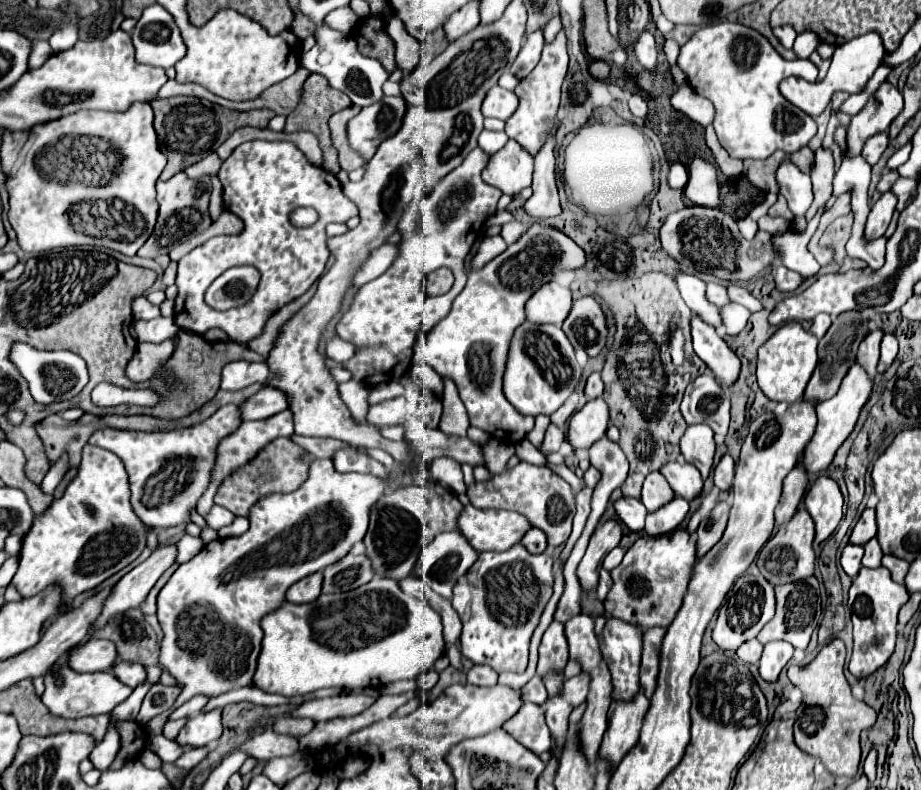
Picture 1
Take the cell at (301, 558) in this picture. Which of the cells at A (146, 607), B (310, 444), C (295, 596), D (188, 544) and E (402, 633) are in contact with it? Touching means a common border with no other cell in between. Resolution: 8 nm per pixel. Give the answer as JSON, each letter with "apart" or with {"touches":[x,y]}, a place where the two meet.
{"A":{"touches":[162,588]},"B":{"touches":[321,457]},"C":{"touches":[299,580]},"D":{"touches":[193,556]},"E":{"touches":[261,639]}}

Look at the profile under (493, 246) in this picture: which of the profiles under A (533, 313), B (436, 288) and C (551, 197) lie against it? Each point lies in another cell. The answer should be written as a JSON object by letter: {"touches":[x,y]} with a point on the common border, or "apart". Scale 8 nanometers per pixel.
{"A":"apart","B":"apart","C":"apart"}

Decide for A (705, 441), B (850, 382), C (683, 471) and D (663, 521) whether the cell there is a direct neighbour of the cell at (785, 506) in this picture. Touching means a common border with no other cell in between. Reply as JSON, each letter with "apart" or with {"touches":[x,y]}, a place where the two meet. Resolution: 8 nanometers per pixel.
{"A":"apart","B":{"touches":[804,466]},"C":"apart","D":"apart"}

